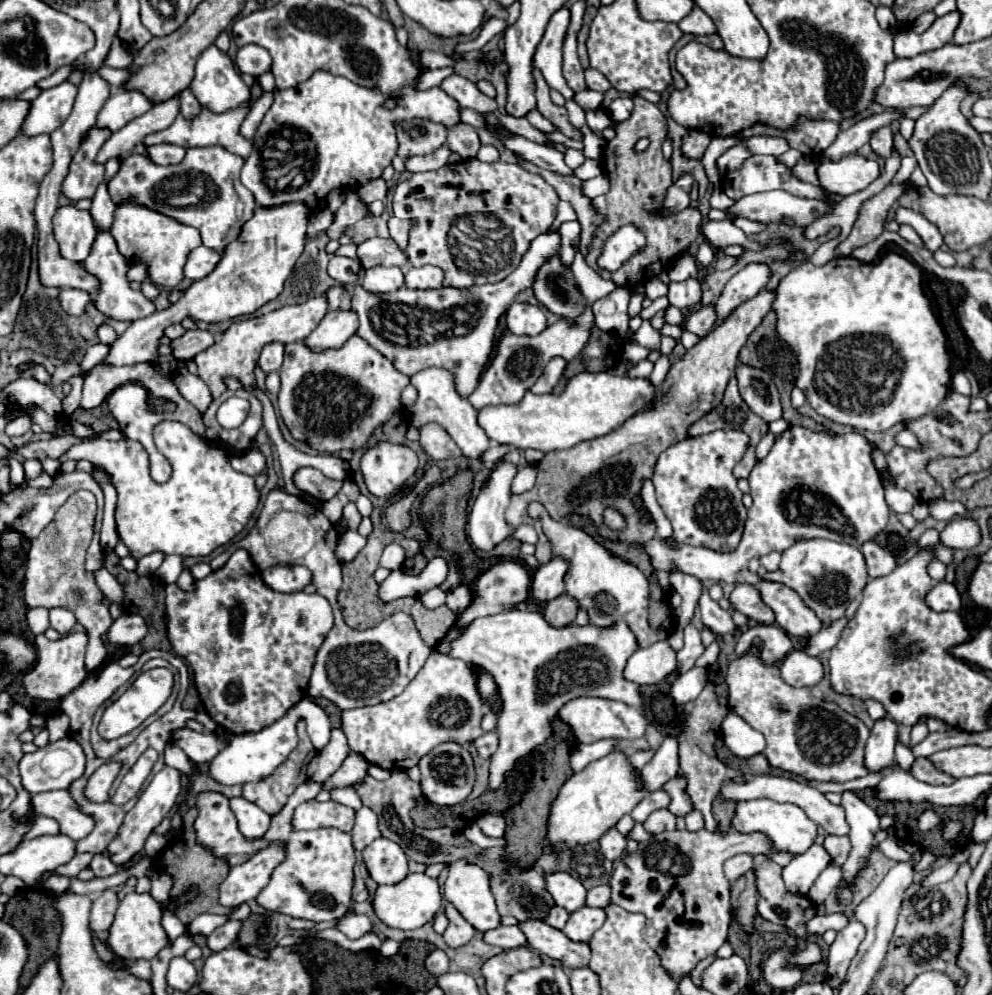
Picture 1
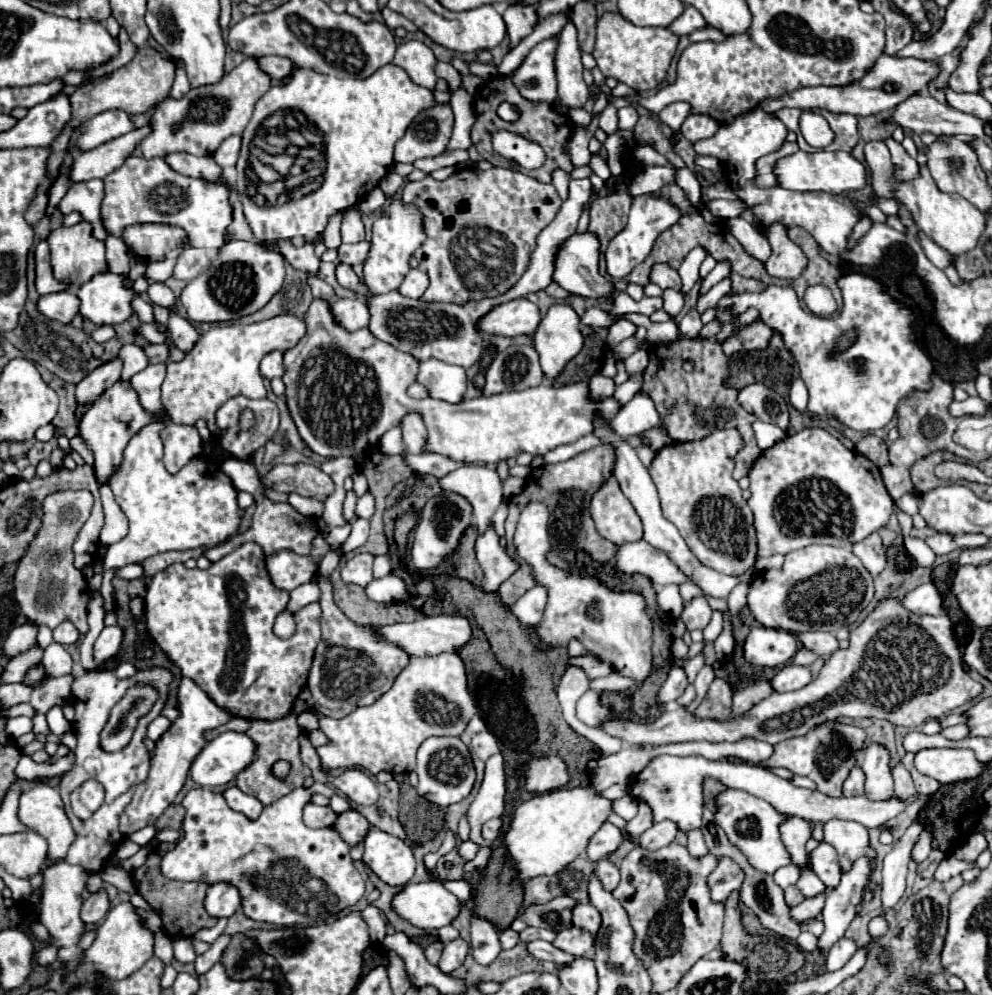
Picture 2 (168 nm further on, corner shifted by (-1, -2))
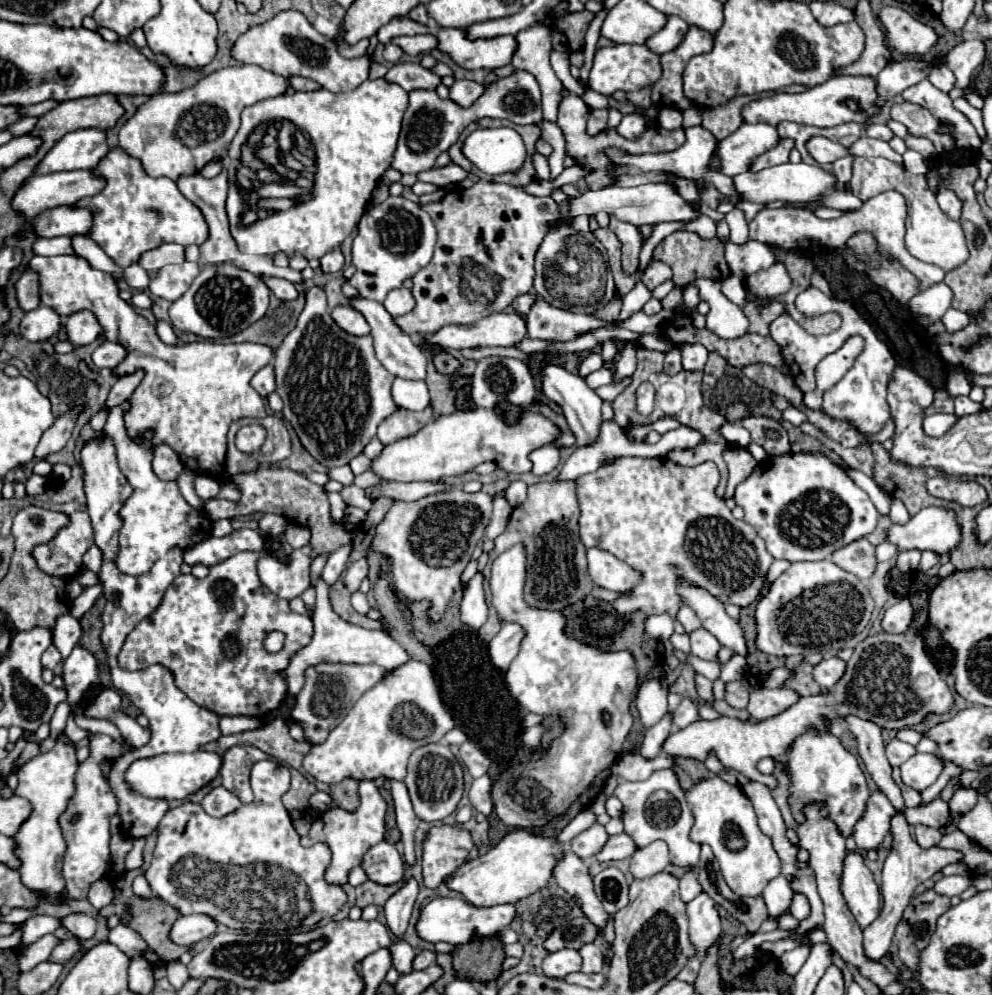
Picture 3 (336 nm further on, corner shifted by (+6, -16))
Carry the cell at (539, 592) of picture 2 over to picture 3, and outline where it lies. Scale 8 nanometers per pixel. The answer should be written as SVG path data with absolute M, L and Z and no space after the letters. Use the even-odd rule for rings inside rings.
M503 624L499 634L487 646L487 654L495 668L503 672L509 668L519 652L519 640L523 640L523 628L519 628L519 624Z

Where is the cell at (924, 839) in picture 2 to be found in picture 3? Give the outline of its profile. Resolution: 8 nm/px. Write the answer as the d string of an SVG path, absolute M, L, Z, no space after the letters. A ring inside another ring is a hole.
M915 826L915 840L923 846L923 848L931 848L937 846L941 840L941 832L933 830L929 826Z

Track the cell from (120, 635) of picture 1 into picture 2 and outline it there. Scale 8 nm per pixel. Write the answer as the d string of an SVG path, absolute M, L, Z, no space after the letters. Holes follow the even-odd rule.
M106 626L94 644L96 664L102 664L104 660L116 656L122 646L122 640L124 640L124 630L120 626Z

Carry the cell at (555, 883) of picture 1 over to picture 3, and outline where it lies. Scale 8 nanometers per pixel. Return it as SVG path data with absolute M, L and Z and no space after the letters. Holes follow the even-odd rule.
M591 942L591 944L585 944L581 950L579 950L581 958L583 958L583 968L581 972L583 974L593 974L593 972L601 972L603 970L603 952L599 948L597 942Z

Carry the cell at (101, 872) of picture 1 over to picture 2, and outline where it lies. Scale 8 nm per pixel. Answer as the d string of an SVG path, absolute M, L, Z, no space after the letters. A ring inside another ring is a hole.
M100 888L100 892L90 894L90 898L84 902L82 906L82 920L86 924L98 924L106 918L110 910L110 900L108 900L108 892L104 888Z

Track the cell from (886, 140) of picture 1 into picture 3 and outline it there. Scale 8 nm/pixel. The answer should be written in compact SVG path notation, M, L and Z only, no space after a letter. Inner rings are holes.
M855 158L853 160L853 178L849 182L851 192L859 200L869 200L881 192L897 190L905 196L907 202L907 234L905 234L905 246L921 262L935 264L943 268L945 272L957 268L963 264L969 256L967 244L963 240L963 230L959 228L959 222L953 222L947 214L939 210L939 204L935 200L935 194L929 192L925 184L925 176L911 176L903 166L887 160L887 158Z

